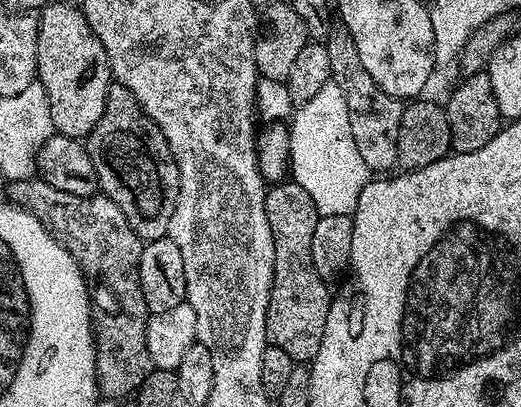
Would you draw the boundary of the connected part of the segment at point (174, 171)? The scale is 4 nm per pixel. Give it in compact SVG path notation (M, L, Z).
M113 84L106 92L102 120L88 133L86 145L99 189L105 198L122 208L122 216L126 216L141 243L169 237L168 229L180 195L178 164L166 144L166 136L162 136L158 124L134 100L130 88Z

